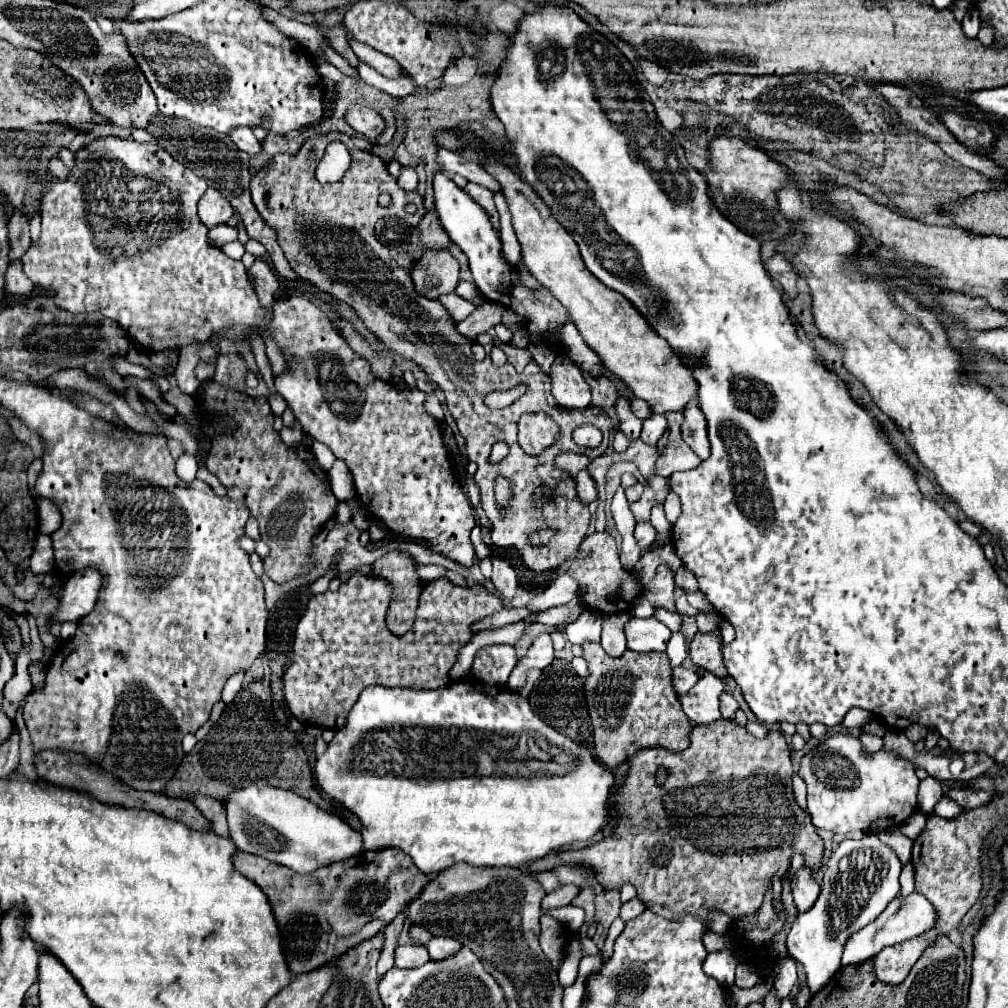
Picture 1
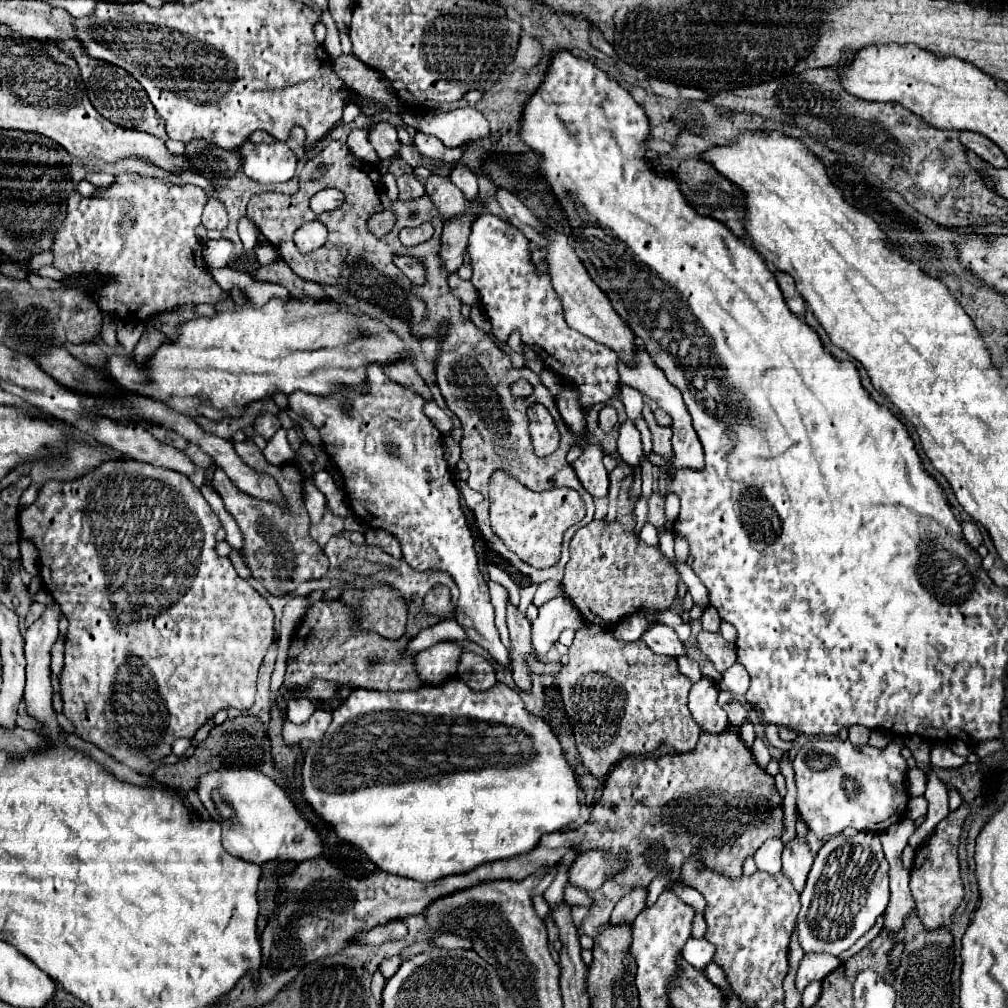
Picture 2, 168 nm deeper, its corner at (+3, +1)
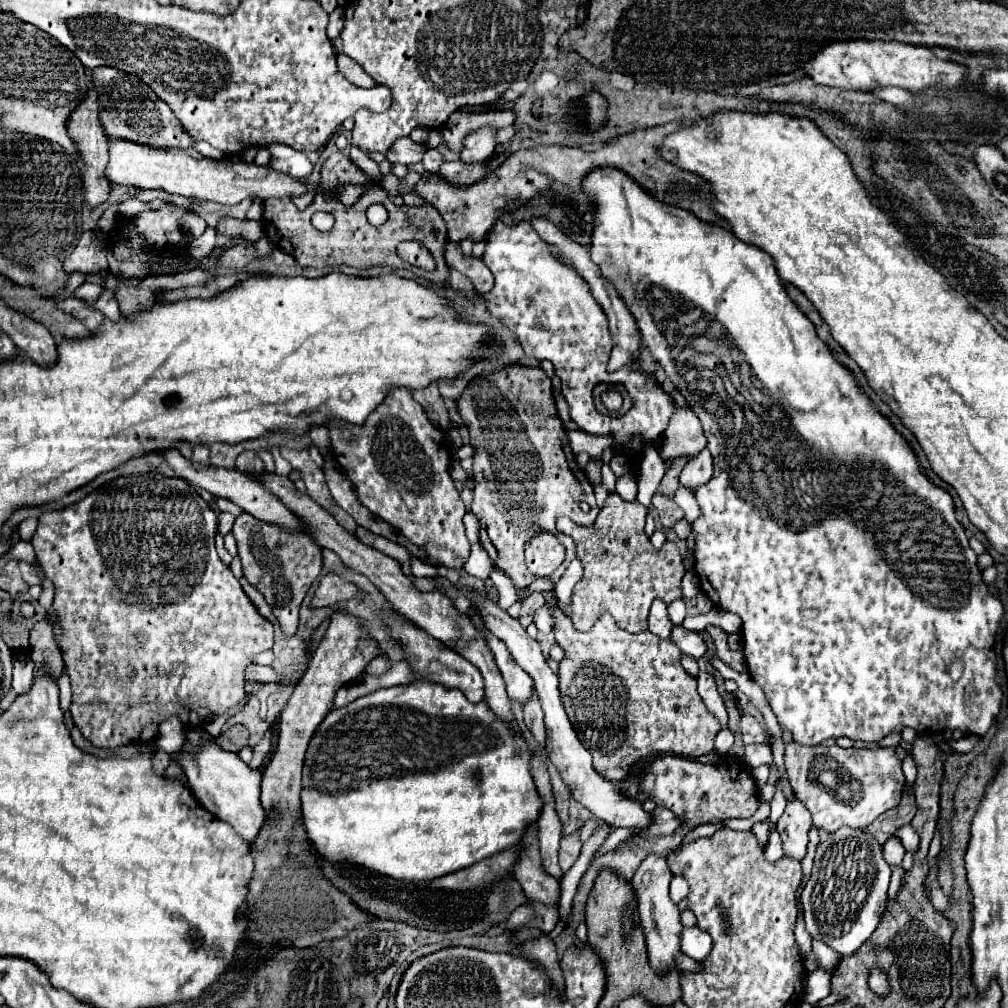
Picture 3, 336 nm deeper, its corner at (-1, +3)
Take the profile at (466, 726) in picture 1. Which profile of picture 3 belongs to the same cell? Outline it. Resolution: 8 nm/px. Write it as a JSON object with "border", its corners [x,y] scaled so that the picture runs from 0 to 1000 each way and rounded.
{"border":[[[410,676],[406,680],[380,682],[350,695],[348,699],[336,705],[328,705],[314,721],[307,737],[301,761],[301,783],[299,783],[301,816],[314,844],[322,848],[326,854],[354,856],[390,872],[404,872],[404,874],[434,872],[443,866],[467,860],[495,844],[507,842],[519,832],[523,820],[535,814],[535,809],[539,805],[539,793],[535,793],[535,785],[531,785],[531,775],[527,773],[527,749],[529,745],[519,727],[517,725],[513,727],[511,721],[495,715],[495,711],[483,701],[483,695],[467,697],[455,684],[443,684],[428,676]]]}

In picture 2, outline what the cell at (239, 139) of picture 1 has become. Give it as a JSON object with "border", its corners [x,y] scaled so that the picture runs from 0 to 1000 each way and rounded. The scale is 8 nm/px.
{"border":[[[243,140],[241,146],[237,146],[237,150],[241,152],[243,160],[241,160],[241,172],[251,178],[253,182],[281,182],[293,176],[293,168],[295,168],[295,154],[291,152],[291,148],[287,146],[287,142],[281,140],[271,140],[271,142],[247,142]]]}

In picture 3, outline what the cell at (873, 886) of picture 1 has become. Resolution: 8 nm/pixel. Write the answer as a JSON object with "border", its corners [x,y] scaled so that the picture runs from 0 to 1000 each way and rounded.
{"border":[[[840,820],[832,822],[830,826],[814,834],[811,838],[805,872],[801,874],[795,886],[801,926],[807,932],[820,936],[836,949],[848,945],[864,930],[880,900],[884,860],[878,856],[874,848],[874,838],[862,826],[858,826],[858,842],[854,842],[854,836],[856,824],[852,828],[850,822]]]}

